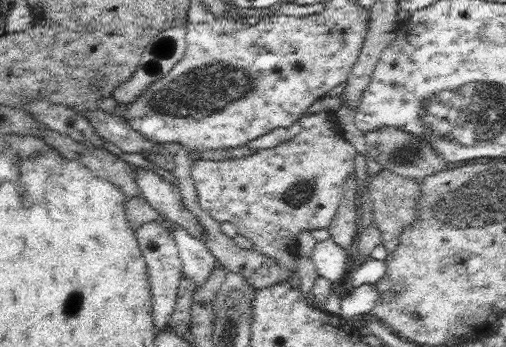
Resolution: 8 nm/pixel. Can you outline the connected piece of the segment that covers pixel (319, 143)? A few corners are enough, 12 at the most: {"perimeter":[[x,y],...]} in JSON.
{"perimeter":[[334,112],[191,165],[197,204],[294,272],[353,175]]}

